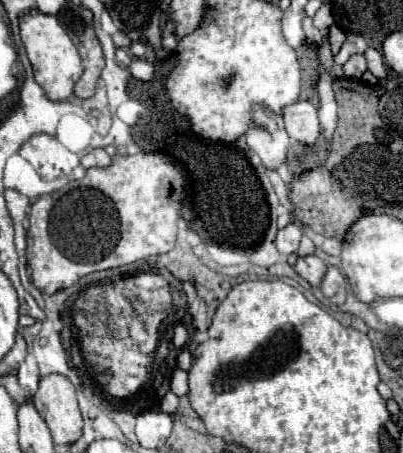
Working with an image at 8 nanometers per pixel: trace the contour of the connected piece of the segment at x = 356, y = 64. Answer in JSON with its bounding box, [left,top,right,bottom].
[343,56,367,80]

